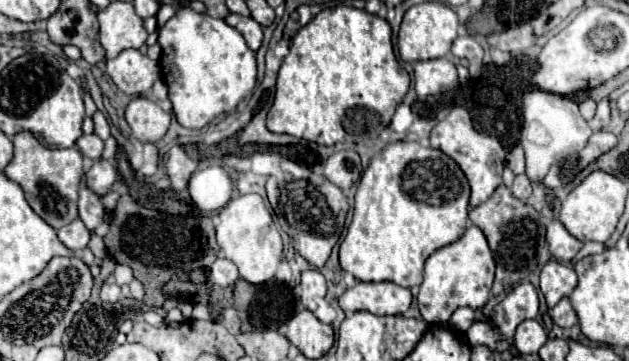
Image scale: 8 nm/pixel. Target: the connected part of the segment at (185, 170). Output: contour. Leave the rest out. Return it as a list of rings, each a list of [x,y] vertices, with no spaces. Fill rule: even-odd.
[[[176,144],[170,148],[168,158],[166,158],[166,172],[168,172],[172,188],[176,192],[182,192],[188,186],[188,180],[196,168],[198,168],[198,162],[190,160],[182,146]]]

